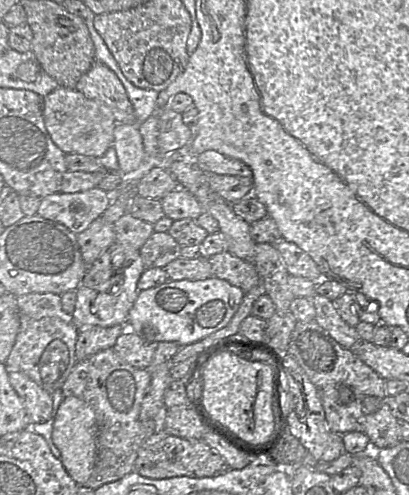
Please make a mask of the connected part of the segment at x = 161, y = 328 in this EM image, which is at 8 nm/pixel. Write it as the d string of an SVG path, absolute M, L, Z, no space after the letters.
M211 276L204 280L168 280L138 292L126 328L148 341L175 342L181 347L197 342L226 326L238 310L245 292L226 280Z

